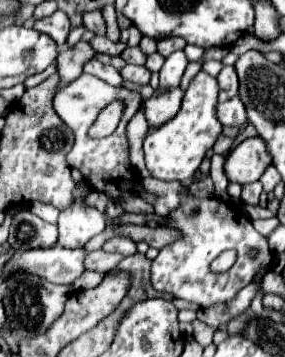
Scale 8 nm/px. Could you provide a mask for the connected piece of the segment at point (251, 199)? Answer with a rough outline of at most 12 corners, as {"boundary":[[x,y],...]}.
{"boundary":[[261,183],[243,185],[241,203],[257,205],[261,195]]}

